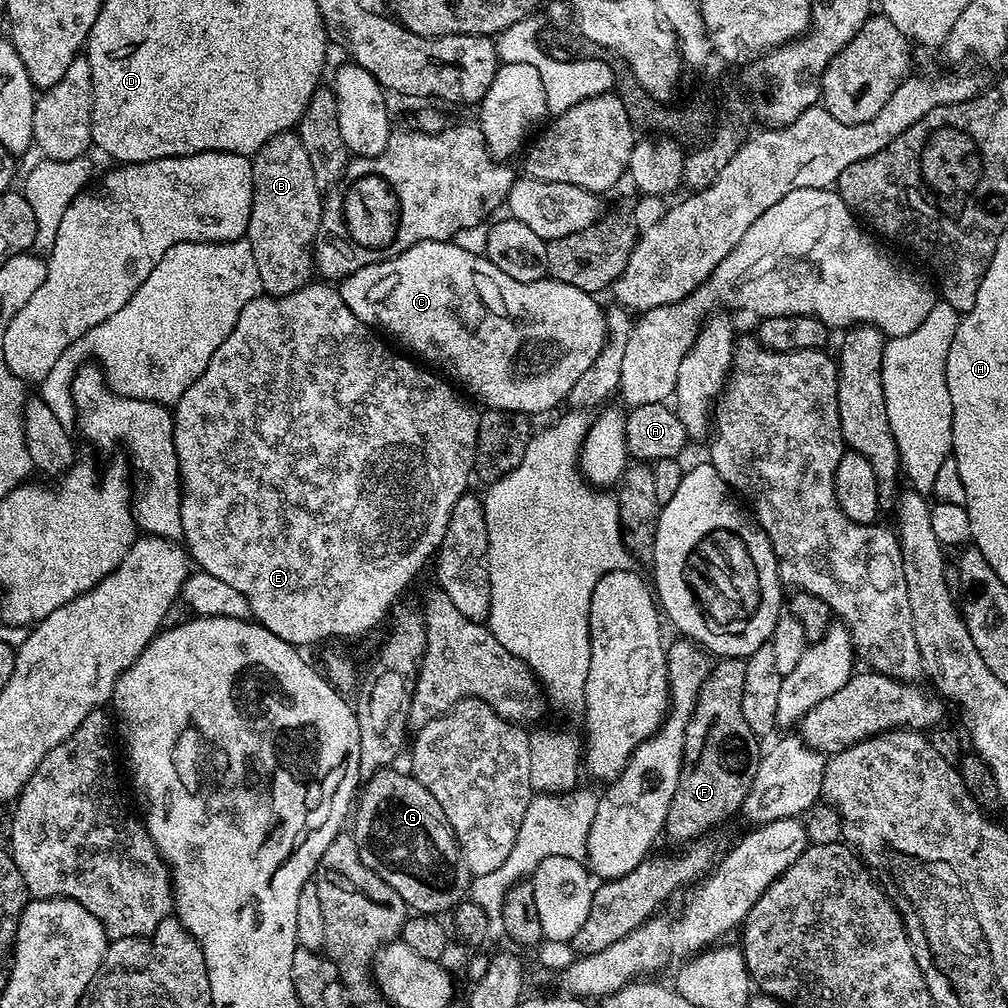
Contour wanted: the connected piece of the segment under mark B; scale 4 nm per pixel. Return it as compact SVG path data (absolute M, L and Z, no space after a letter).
M289 130L279 132L274 138L270 138L270 142L266 142L266 146L262 146L256 155L251 157L252 162L252 209L250 210L250 222L248 223L248 231L246 238L250 242L250 250L254 250L254 262L258 265L258 278L260 279L260 287L265 296L286 296L294 294L305 284L309 283L314 276L314 256L313 248L317 236L322 231L322 217L324 214L324 205L322 203L322 189L318 186L318 182L314 178L314 169L310 167L310 158L306 155L306 146L302 146L299 135L295 131Z

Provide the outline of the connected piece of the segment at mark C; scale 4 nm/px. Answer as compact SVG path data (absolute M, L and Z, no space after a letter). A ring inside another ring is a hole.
M423 240L394 258L362 266L354 274L339 281L338 291L342 302L350 306L352 313L362 323L373 330L379 330L385 337L393 336L401 344L399 345L401 349L409 348L404 350L411 353L413 357L419 358L425 365L439 370L449 381L459 385L469 397L477 396L484 403L482 405L498 411L533 414L532 412L548 412L555 404L563 405L574 382L578 382L578 378L582 378L582 374L590 370L590 364L598 358L598 354L604 348L604 341L608 338L606 312L603 307L600 309L600 304L596 301L599 299L593 293L583 292L578 290L578 286L570 286L566 282L558 282L551 278L534 282L518 282L510 278L510 274L502 274L502 270L498 270L498 266L494 266L494 262L490 262L487 256L462 250L461 246L447 240Z

